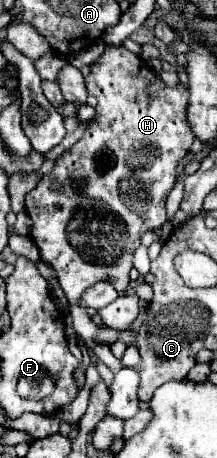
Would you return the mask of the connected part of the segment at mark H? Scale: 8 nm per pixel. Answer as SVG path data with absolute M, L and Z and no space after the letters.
M106 46L106 56L102 56L102 60L98 60L98 64L94 64L94 68L90 68L90 70L92 70L92 72L90 72L90 76L86 78L86 88L88 88L90 96L96 96L96 98L98 98L98 106L96 106L98 116L96 116L96 122L94 122L94 124L88 128L88 132L86 132L68 152L64 152L64 156L58 160L58 162L60 162L60 174L58 174L58 164L56 164L56 170L44 174L44 176L40 178L40 182L36 184L36 188L26 194L26 212L28 212L30 220L32 220L30 238L34 240L34 244L36 244L38 250L40 250L40 260L46 262L46 264L50 264L50 266L56 270L58 282L60 282L60 286L62 286L62 290L64 290L64 294L66 294L66 298L68 298L68 302L70 302L70 316L72 316L72 322L74 322L74 330L84 338L86 348L92 350L92 352L96 354L96 358L98 358L100 362L104 362L104 364L116 374L116 372L122 370L122 360L112 354L110 346L106 346L106 344L102 345L94 341L94 333L99 332L102 326L98 326L92 322L87 314L87 308L80 305L80 298L82 298L82 294L84 294L92 284L96 284L96 282L100 282L100 280L110 280L110 282L116 286L116 290L118 290L120 294L126 294L126 290L128 290L128 286L130 286L130 276L128 276L128 272L132 270L134 250L140 246L144 232L148 232L148 230L158 230L158 228L166 222L166 198L168 198L170 190L172 190L174 184L176 184L178 164L180 164L180 162L184 160L184 156L188 154L188 148L192 146L194 134L192 134L192 130L190 130L190 126L188 126L188 122L186 122L188 90L186 90L184 86L168 88L168 86L160 80L160 76L158 76L154 70L150 70L150 66L142 60L142 56L132 54L132 52L126 50L124 46L122 46L122 48L110 48L110 46Z

